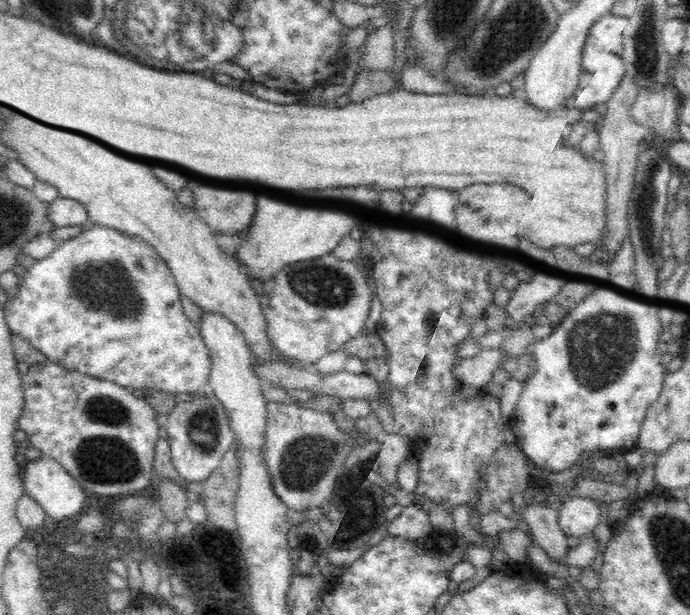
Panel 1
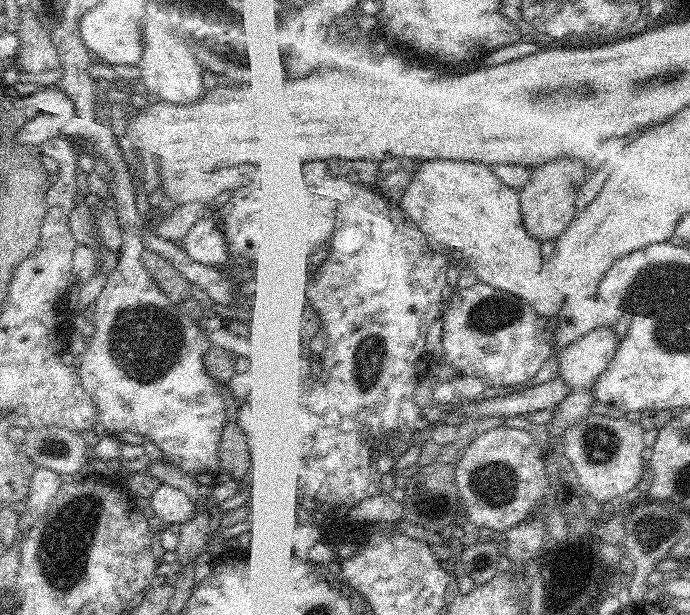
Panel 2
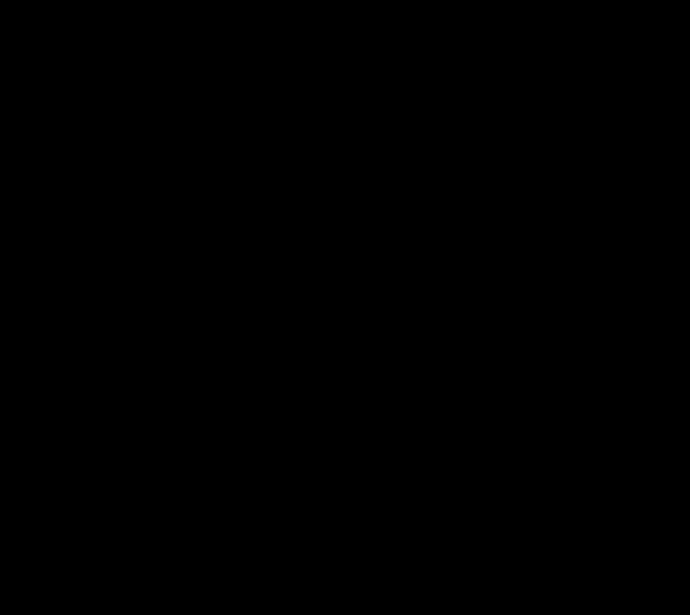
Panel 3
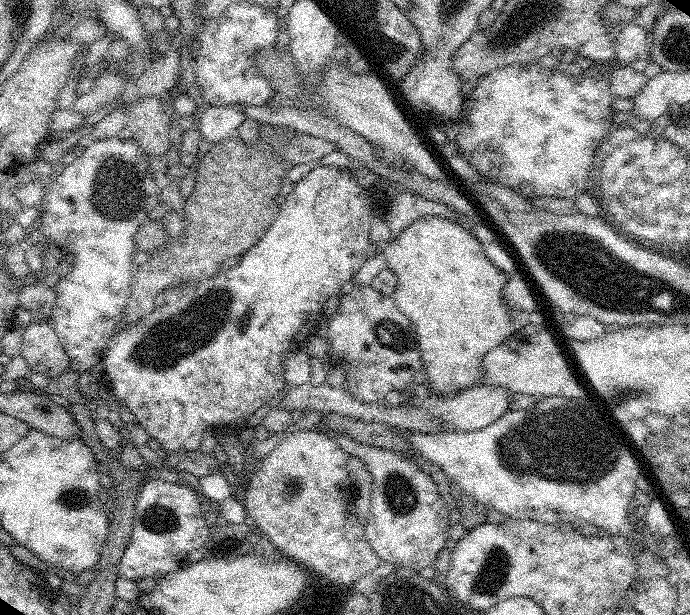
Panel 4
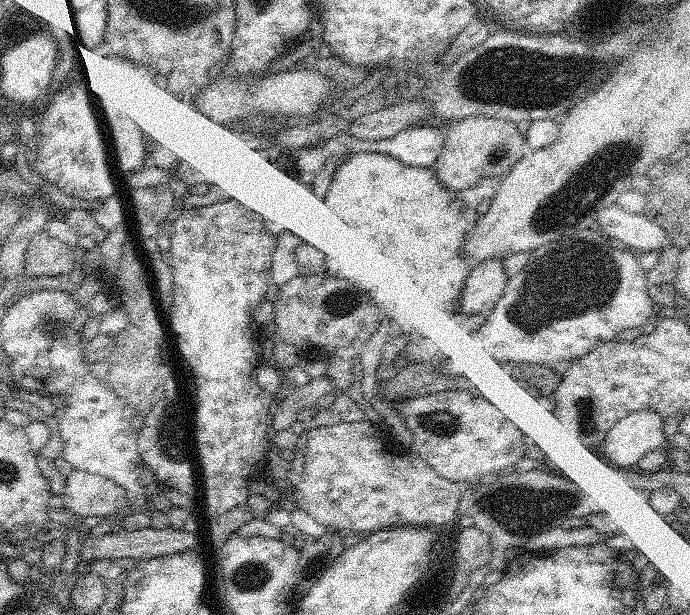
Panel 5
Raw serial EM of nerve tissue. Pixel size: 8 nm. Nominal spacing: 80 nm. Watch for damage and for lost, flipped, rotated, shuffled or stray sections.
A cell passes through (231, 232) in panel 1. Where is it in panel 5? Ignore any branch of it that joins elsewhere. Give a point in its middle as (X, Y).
(479, 148)

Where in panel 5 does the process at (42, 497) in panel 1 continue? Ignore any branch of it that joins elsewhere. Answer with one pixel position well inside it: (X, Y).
(637, 434)

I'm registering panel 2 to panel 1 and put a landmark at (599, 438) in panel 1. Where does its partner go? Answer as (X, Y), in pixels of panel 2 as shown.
(142, 431)

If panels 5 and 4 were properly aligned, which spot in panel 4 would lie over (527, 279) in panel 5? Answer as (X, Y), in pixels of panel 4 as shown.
(537, 418)

